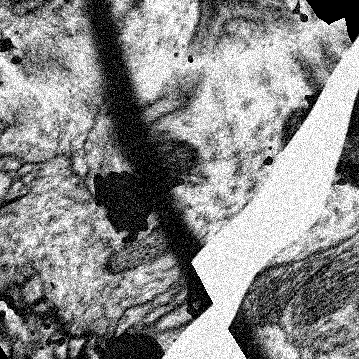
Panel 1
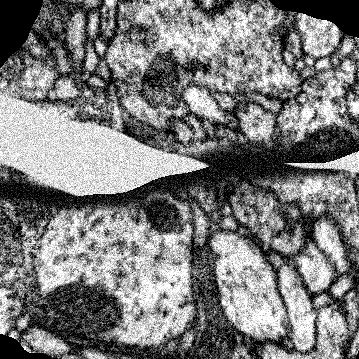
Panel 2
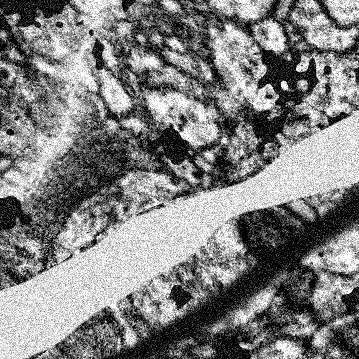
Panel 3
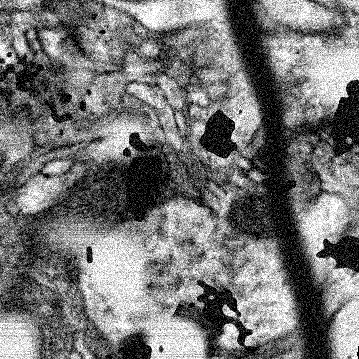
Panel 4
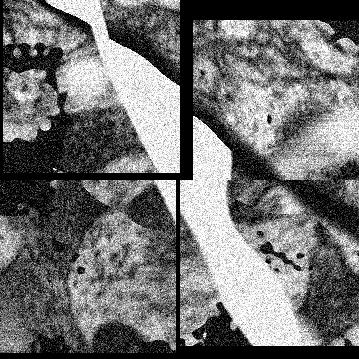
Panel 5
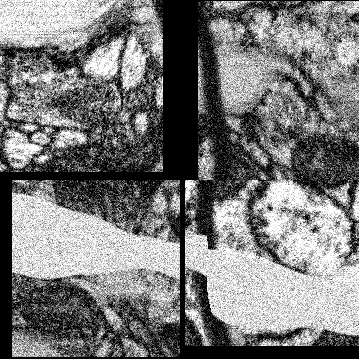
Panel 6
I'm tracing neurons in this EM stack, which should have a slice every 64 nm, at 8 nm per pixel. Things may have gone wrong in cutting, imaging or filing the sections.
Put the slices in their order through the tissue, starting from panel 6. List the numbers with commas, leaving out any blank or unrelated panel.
6, 3, 4, 5, 2, 1

